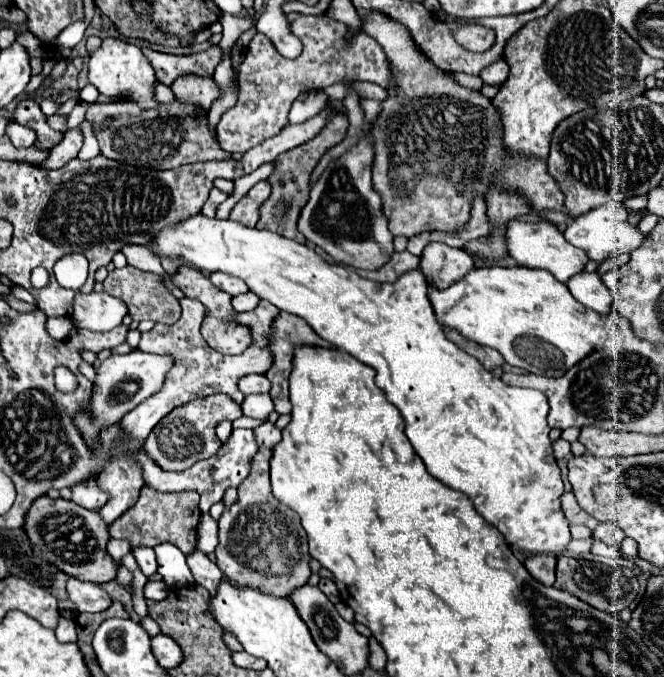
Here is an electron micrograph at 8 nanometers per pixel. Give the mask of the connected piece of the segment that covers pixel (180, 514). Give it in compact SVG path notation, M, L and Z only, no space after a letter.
M143 486L139 500L135 506L131 506L123 516L119 516L111 526L109 534L111 538L123 538L131 542L131 548L139 546L157 546L161 542L175 544L183 554L189 554L195 550L197 542L197 522L199 522L199 492L157 492L151 486Z

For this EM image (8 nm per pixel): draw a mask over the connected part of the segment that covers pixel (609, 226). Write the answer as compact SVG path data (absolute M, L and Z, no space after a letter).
M607 202L599 208L589 210L589 212L577 216L575 220L571 220L563 236L573 246L585 250L587 256L595 262L603 262L603 260L607 260L611 256L617 256L617 254L623 254L623 252L629 254L629 252L633 252L635 248L639 248L643 244L645 234L637 226L629 224L627 216L629 216L629 212L623 206L623 202Z

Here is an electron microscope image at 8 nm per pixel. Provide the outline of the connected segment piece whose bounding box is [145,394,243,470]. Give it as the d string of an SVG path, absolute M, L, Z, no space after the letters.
M213 394L205 398L195 398L183 406L173 408L147 436L145 450L161 468L165 470L185 470L193 466L197 460L213 456L221 446L221 440L215 434L215 424L221 420L237 420L241 416L241 408L229 400L225 394Z

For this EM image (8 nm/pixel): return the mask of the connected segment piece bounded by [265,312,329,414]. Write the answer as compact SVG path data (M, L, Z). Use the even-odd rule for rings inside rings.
M279 312L271 324L269 332L269 350L273 356L273 364L267 370L267 380L271 382L271 398L275 402L275 410L279 414L291 412L287 378L291 374L291 360L293 360L293 346L297 344L315 344L315 346L329 346L323 342L313 328L299 316L289 312Z

